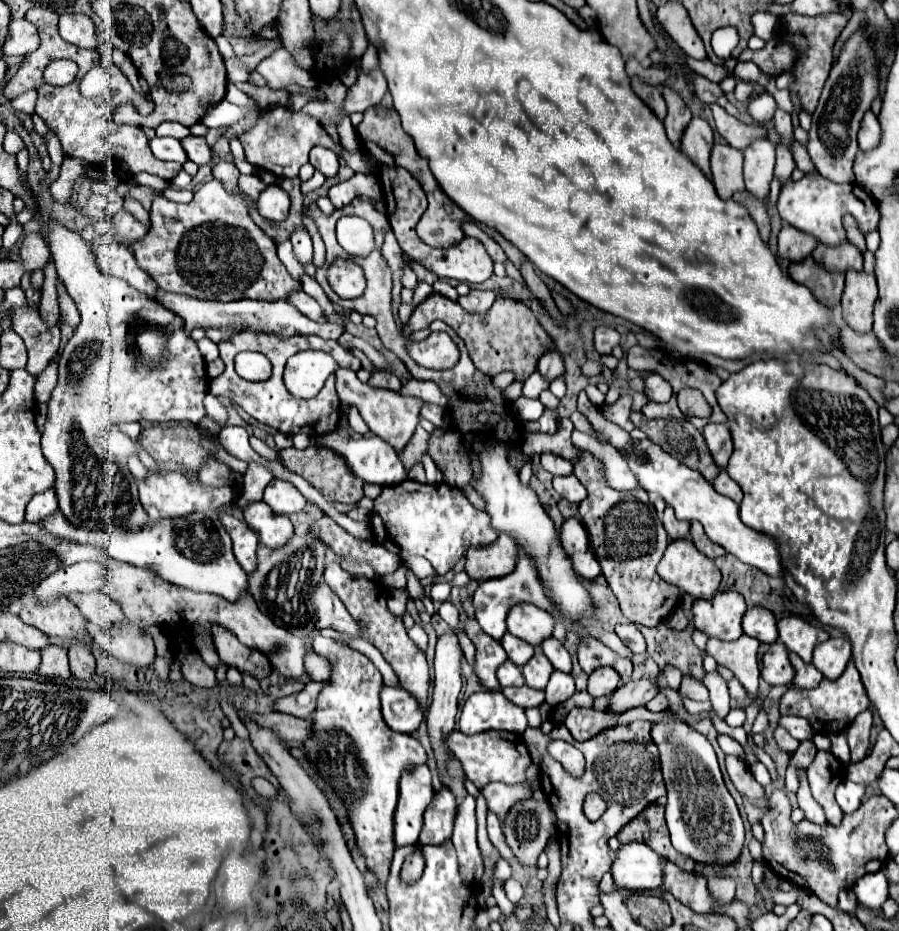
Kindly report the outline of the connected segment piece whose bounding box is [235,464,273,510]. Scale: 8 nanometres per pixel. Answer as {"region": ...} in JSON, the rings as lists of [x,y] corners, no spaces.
{"region":[[[249,464],[249,470],[247,470],[247,474],[243,476],[241,494],[237,496],[235,504],[237,504],[241,510],[245,510],[245,506],[247,506],[249,502],[259,502],[261,496],[263,496],[265,486],[267,486],[271,480],[273,480],[273,474],[271,474],[267,468],[259,466],[259,464]]]}

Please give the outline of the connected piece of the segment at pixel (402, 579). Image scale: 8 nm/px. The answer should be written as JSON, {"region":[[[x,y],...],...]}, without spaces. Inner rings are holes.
{"region":[[[401,564],[399,570],[395,574],[391,574],[391,576],[387,576],[387,578],[383,578],[383,582],[387,586],[391,586],[391,588],[405,588],[407,586],[407,570],[409,568],[405,564]]]}

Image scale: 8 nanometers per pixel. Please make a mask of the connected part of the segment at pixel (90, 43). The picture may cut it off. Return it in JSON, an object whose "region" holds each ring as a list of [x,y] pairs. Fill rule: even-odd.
{"region":[[[63,14],[59,18],[59,34],[69,44],[81,48],[97,48],[97,28],[95,22],[85,14]]]}

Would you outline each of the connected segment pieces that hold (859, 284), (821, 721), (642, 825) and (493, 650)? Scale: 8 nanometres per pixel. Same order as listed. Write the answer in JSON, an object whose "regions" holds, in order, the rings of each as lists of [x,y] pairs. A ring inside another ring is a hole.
{"regions":[[[[847,270],[845,292],[843,292],[843,318],[859,334],[871,332],[873,326],[873,304],[877,300],[875,276],[865,272]]],[[[849,662],[845,672],[837,680],[823,680],[813,690],[789,688],[781,700],[781,714],[803,716],[811,722],[811,726],[817,734],[829,736],[829,734],[837,734],[837,732],[843,732],[845,728],[849,728],[849,724],[855,720],[855,716],[861,714],[863,710],[867,710],[869,706],[871,704],[869,704],[865,686],[861,682],[861,676],[859,676],[857,668],[853,666],[853,662]]],[[[649,804],[645,806],[645,810],[641,814],[637,814],[637,818],[633,818],[633,822],[629,822],[627,826],[621,828],[621,834],[617,834],[617,840],[621,844],[629,844],[629,842],[643,842],[643,844],[657,844],[661,852],[661,856],[673,864],[677,864],[681,870],[691,872],[695,868],[693,862],[689,862],[689,858],[685,858],[683,854],[679,854],[669,840],[669,832],[665,826],[665,818],[663,818],[663,806],[659,804]]],[[[469,618],[465,624],[465,634],[471,638],[471,642],[477,648],[475,666],[477,666],[477,678],[487,690],[501,690],[501,684],[495,676],[497,668],[507,660],[507,654],[499,640],[489,638],[479,626],[475,618]]]]}

